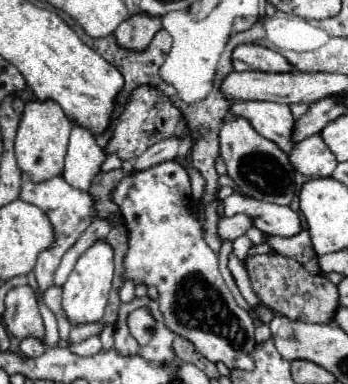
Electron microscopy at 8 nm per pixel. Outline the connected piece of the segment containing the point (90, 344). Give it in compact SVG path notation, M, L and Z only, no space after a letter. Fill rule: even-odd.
M89 337L81 343L71 343L69 351L73 351L75 355L97 355L101 351L101 341L99 337Z

